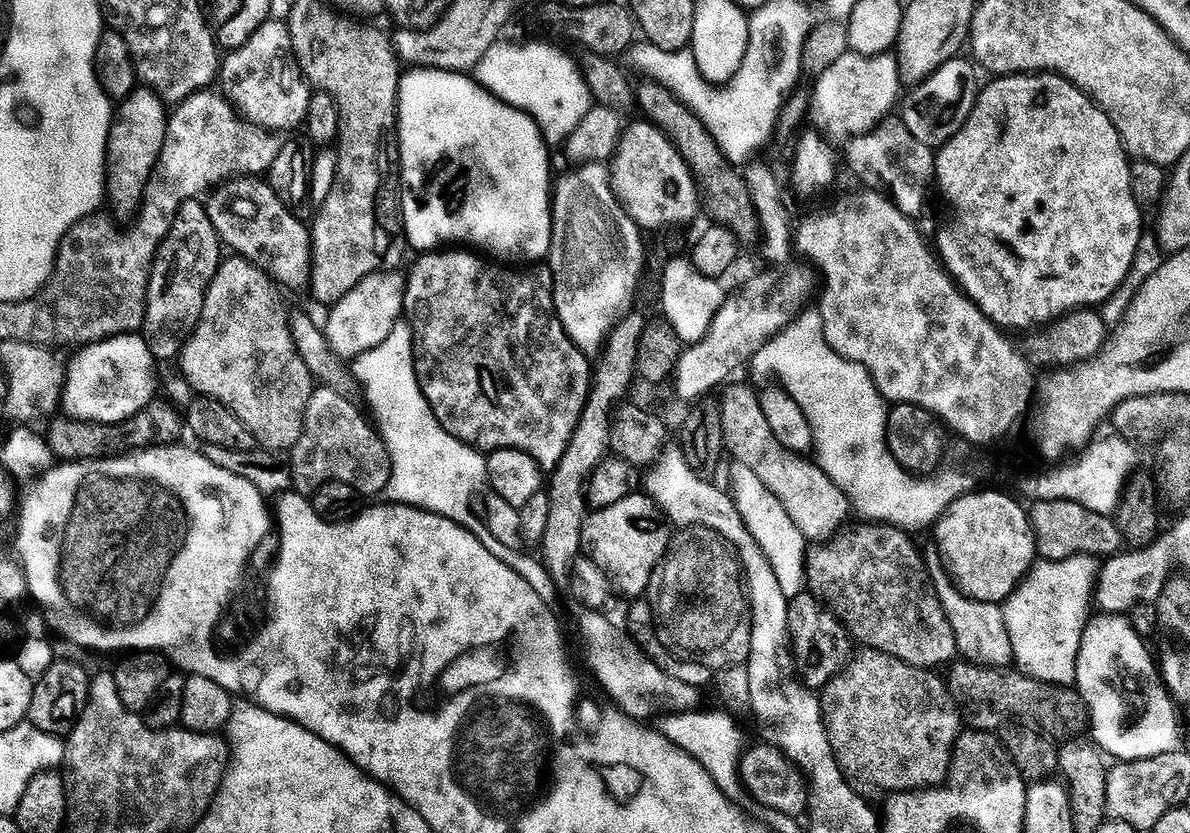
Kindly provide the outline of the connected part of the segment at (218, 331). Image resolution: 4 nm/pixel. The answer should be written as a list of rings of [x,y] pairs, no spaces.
[[[247,257],[230,258],[221,261],[216,277],[212,279],[204,299],[202,318],[180,351],[178,365],[183,379],[197,397],[208,396],[222,402],[222,406],[226,406],[226,410],[254,434],[263,451],[284,454],[296,445],[298,438],[302,438],[306,406],[314,391],[314,377],[295,348],[290,309],[284,305],[285,293],[281,285]]]

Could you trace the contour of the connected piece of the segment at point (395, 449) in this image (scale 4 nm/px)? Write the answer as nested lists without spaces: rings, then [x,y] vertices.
[[[397,323],[380,346],[360,355],[352,367],[355,378],[364,388],[375,427],[390,454],[391,481],[382,493],[383,499],[389,504],[410,505],[436,513],[467,528],[499,561],[525,578],[542,602],[556,605],[559,589],[543,563],[525,551],[514,551],[512,547],[502,545],[489,532],[485,519],[473,512],[474,498],[483,497],[488,488],[487,457],[450,435],[434,417],[417,380],[412,332],[407,323]]]

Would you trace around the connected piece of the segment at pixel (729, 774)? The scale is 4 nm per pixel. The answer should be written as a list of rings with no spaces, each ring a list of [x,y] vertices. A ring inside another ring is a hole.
[[[680,710],[677,716],[664,716],[654,724],[656,731],[670,741],[674,746],[682,749],[690,758],[694,758],[712,776],[712,781],[722,789],[725,796],[735,797],[738,790],[739,762],[746,748],[744,736],[735,724],[733,717],[727,711],[698,712],[700,710]]]

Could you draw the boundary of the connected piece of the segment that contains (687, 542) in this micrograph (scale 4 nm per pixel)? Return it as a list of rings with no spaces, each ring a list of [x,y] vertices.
[[[690,527],[677,531],[669,539],[666,554],[650,578],[646,599],[652,608],[652,619],[656,622],[656,633],[662,646],[666,646],[675,656],[702,662],[702,666],[710,666],[714,670],[747,665],[748,655],[752,652],[752,606],[737,554],[720,537],[720,533],[709,528]]]

